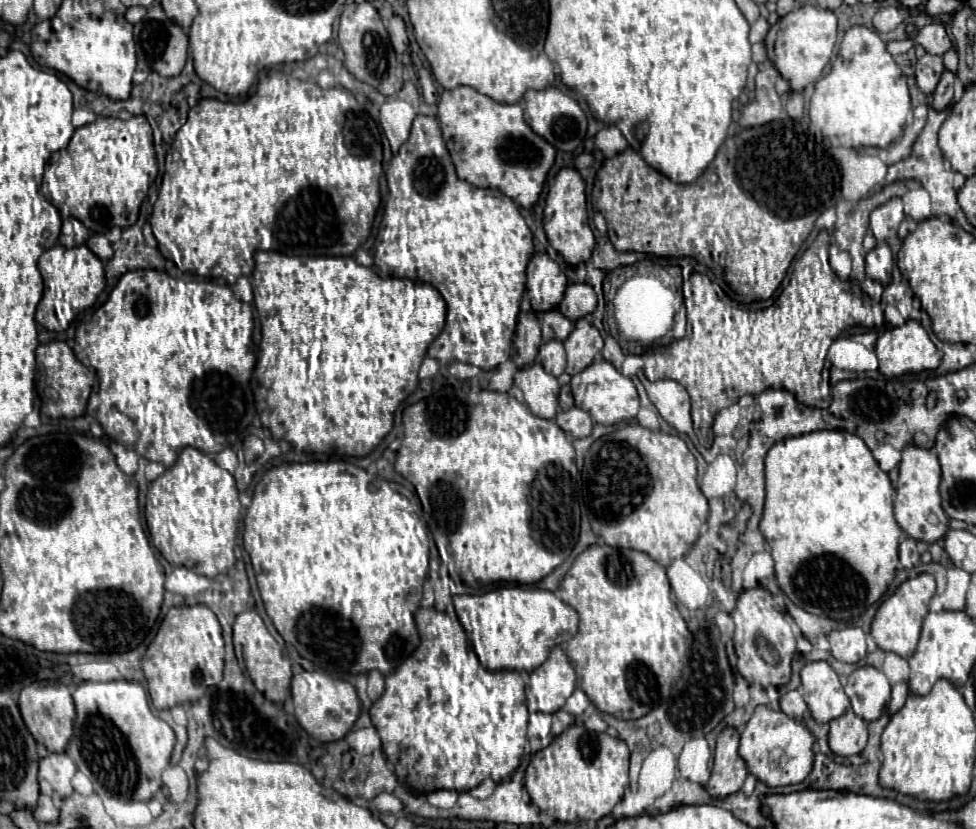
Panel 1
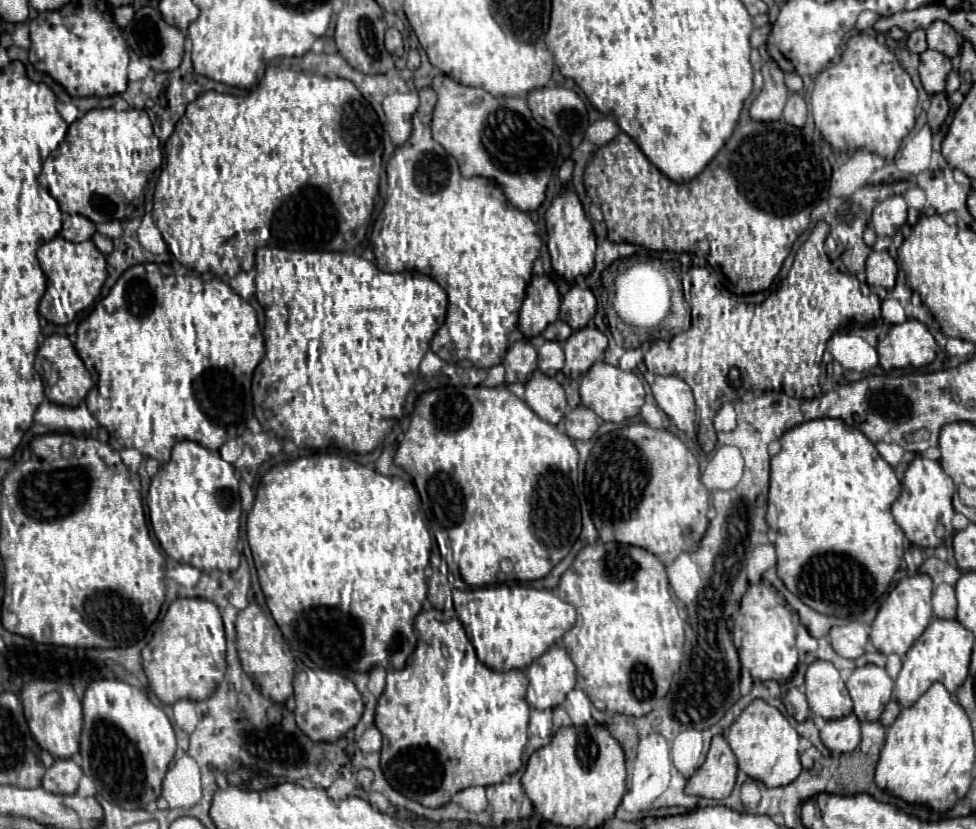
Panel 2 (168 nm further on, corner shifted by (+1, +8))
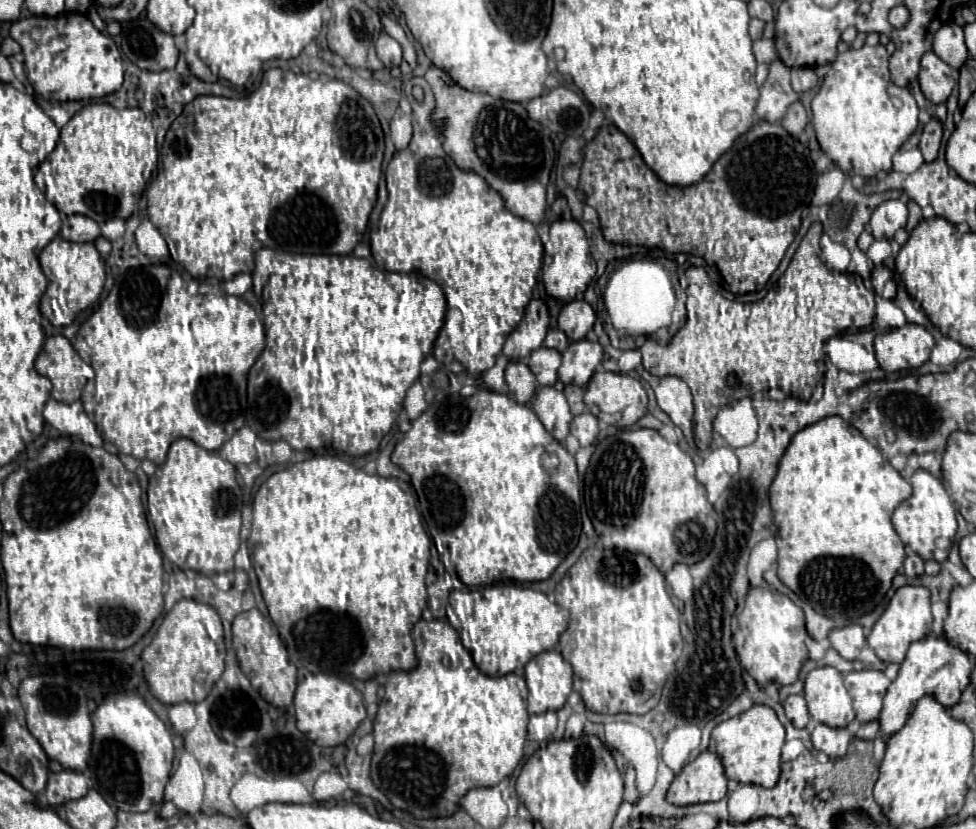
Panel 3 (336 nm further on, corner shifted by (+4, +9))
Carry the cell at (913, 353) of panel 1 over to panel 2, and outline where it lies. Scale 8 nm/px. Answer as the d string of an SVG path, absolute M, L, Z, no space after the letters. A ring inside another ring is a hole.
M906 319L900 325L892 325L890 331L878 341L876 349L880 367L888 371L932 363L936 359L938 345L924 323L918 319Z

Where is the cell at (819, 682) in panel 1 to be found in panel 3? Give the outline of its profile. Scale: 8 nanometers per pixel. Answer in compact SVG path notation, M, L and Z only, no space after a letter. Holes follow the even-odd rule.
M821 666L807 674L803 696L809 714L821 724L845 728L855 720L855 710L851 706L851 696L843 686L843 676L831 666Z

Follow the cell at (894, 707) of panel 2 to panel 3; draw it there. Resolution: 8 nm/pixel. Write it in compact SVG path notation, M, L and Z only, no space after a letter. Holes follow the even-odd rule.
M877 720L875 722L867 722L867 724L859 726L859 730L855 732L855 738L859 738L859 740L873 740L877 736L877 732L879 732L879 722Z

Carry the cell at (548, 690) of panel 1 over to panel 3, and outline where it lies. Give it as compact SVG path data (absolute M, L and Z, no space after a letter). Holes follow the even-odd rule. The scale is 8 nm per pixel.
M549 650L527 662L525 680L529 688L529 714L543 714L547 710L557 712L573 690L573 668L563 660L559 650Z

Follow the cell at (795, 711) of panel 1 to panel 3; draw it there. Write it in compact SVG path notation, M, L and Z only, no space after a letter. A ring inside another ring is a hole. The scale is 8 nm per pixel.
M801 694L799 696L789 696L783 702L783 708L785 708L785 714L793 722L795 728L805 728L807 726L807 722L809 722L809 710L807 710L805 698Z

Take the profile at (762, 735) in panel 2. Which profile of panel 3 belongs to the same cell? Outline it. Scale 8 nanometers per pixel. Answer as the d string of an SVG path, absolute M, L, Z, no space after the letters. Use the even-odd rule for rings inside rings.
M755 704L751 710L717 724L711 732L711 742L725 768L729 780L743 784L759 784L765 788L775 786L781 768L781 746L785 744L785 728L777 720L773 708Z

